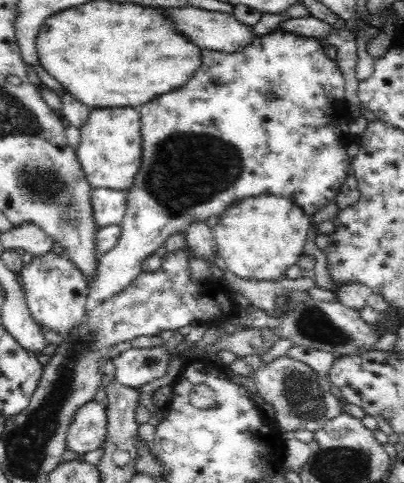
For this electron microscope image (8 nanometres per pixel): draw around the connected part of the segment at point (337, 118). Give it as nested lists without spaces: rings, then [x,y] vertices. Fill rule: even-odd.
[[[284,29],[273,30],[270,34],[260,35],[254,38],[251,46],[235,54],[203,50],[202,66],[198,72],[178,90],[170,94],[162,94],[141,104],[138,108],[141,128],[140,164],[134,175],[132,184],[126,193],[126,208],[121,220],[121,233],[116,246],[96,259],[96,270],[92,276],[92,282],[88,284],[88,301],[90,305],[104,303],[116,294],[122,293],[142,273],[141,264],[144,258],[154,254],[156,249],[172,233],[184,233],[189,224],[196,221],[204,221],[209,216],[220,214],[235,200],[250,195],[275,194],[289,198],[296,206],[299,206],[307,215],[318,212],[322,206],[326,206],[335,199],[340,192],[340,186],[344,184],[347,170],[352,166],[352,158],[348,155],[348,146],[351,142],[350,122],[353,117],[344,105],[344,79],[336,65],[336,61],[330,60],[325,54],[325,45],[318,39],[308,38]],[[274,80],[288,80],[290,94],[286,100],[277,100],[277,92],[271,90],[270,83]]]

